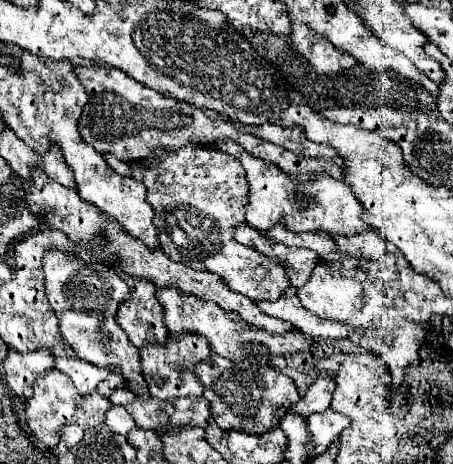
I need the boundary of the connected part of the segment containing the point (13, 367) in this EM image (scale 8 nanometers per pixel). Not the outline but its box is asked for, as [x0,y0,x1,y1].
[4,348,54,400]

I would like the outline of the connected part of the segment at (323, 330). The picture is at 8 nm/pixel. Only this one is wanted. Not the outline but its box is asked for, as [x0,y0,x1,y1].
[256,294,348,338]

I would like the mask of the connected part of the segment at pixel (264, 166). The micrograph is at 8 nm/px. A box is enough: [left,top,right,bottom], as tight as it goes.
[212,140,370,236]

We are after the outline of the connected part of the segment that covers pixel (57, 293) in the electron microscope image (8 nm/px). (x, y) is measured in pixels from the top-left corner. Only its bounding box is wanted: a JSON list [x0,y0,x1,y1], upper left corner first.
[42,250,148,400]

